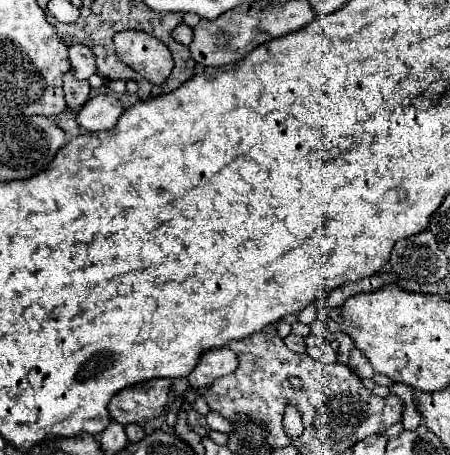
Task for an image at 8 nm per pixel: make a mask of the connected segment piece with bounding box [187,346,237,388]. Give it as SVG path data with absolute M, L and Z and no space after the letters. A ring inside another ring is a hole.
M225 346L223 350L207 350L207 354L199 358L199 366L195 366L195 370L187 378L193 388L211 386L215 378L229 374L235 368L237 368L237 356Z

